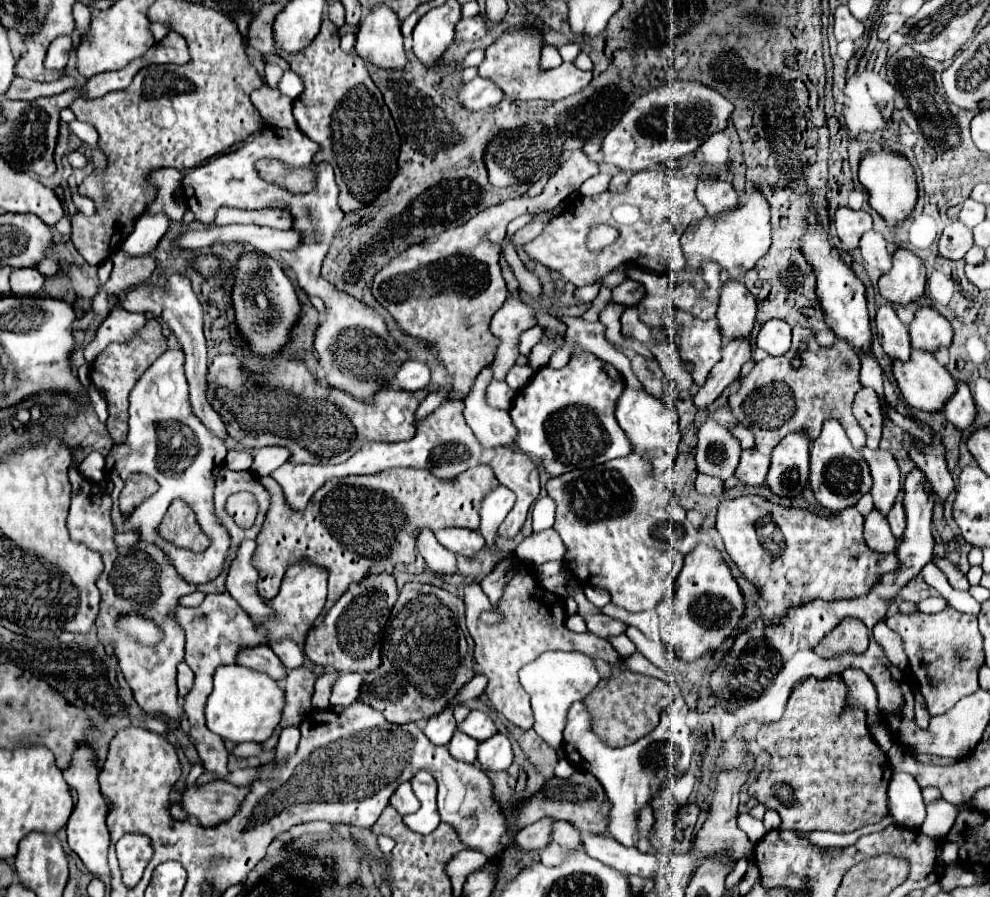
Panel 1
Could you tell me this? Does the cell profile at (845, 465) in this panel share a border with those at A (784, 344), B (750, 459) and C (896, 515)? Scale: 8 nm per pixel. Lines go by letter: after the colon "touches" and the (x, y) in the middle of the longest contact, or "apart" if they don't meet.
A: apart
B: apart
C: apart

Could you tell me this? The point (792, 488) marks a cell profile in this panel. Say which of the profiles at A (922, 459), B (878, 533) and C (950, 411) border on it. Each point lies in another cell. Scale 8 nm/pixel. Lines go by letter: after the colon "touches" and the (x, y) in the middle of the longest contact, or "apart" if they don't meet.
A: apart
B: apart
C: apart

